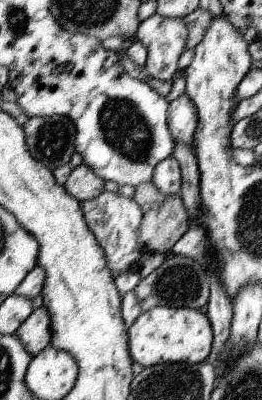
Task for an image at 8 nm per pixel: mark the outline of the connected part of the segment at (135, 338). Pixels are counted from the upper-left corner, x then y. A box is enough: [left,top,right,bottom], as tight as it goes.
[128,307,212,369]

